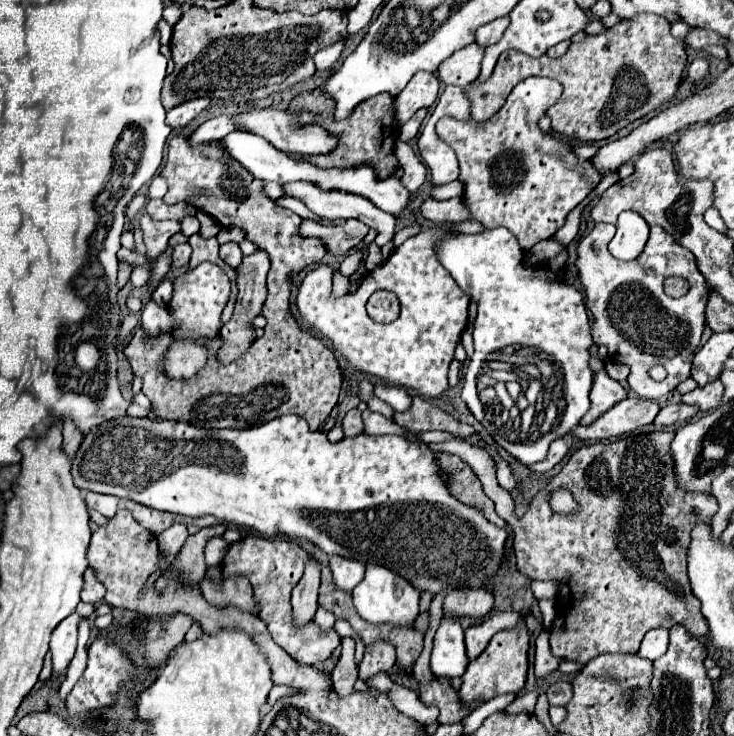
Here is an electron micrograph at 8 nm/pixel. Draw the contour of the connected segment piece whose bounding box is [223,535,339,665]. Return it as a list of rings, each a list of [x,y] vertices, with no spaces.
[[[247,537],[233,545],[229,545],[227,555],[223,559],[223,573],[225,575],[245,575],[253,583],[255,599],[261,607],[259,617],[265,621],[273,641],[283,647],[297,663],[315,665],[319,661],[329,659],[331,651],[339,645],[337,633],[319,633],[319,629],[311,623],[305,629],[297,629],[291,621],[291,591],[299,583],[305,571],[305,563],[313,557],[301,549],[299,543],[283,537]]]

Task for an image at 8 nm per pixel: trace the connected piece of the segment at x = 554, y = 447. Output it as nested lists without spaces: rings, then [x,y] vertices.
[[[557,439],[557,441],[553,441],[553,443],[551,443],[547,459],[545,459],[545,461],[541,461],[541,463],[535,463],[535,465],[531,465],[529,469],[531,469],[531,471],[537,471],[537,473],[551,471],[551,469],[553,469],[557,463],[561,463],[561,461],[563,461],[563,457],[565,457],[567,453],[569,453],[569,447],[567,447],[567,443],[565,443],[563,439]]]

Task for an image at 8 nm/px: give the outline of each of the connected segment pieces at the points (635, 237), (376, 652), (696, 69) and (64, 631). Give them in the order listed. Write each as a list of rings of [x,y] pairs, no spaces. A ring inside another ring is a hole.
[[[623,211],[617,221],[617,233],[609,243],[609,251],[621,261],[637,259],[645,249],[647,237],[649,225],[645,219],[641,219],[635,211]]]
[[[383,641],[365,649],[365,657],[359,665],[359,679],[367,681],[377,673],[387,673],[395,665],[395,649]]]
[[[695,59],[687,71],[687,79],[689,81],[697,81],[699,77],[705,77],[709,73],[709,61],[705,59]]]
[[[73,613],[73,615],[69,615],[69,619],[65,619],[65,623],[61,623],[61,627],[57,627],[57,631],[53,631],[53,635],[51,635],[53,677],[63,675],[67,665],[73,659],[75,647],[77,647],[77,629],[79,629],[81,621],[83,621],[83,617],[79,613]]]

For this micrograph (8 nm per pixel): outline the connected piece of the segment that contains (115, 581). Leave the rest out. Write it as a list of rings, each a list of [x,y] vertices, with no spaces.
[[[121,507],[117,515],[109,521],[109,525],[99,527],[91,521],[91,545],[89,545],[89,567],[95,569],[101,583],[107,587],[105,601],[111,607],[119,609],[139,609],[139,589],[145,585],[147,577],[153,571],[161,570],[161,575],[167,571],[177,556],[161,564],[159,562],[158,541],[143,529],[131,515]]]

